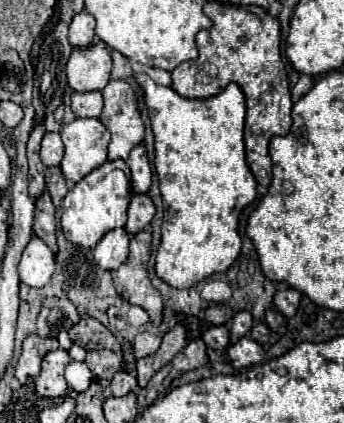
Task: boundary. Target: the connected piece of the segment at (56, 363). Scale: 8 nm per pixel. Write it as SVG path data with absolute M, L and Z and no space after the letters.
M53 350L43 360L43 368L39 378L35 380L37 394L43 398L59 398L69 392L69 386L65 382L65 366L71 362L71 356L65 350Z

